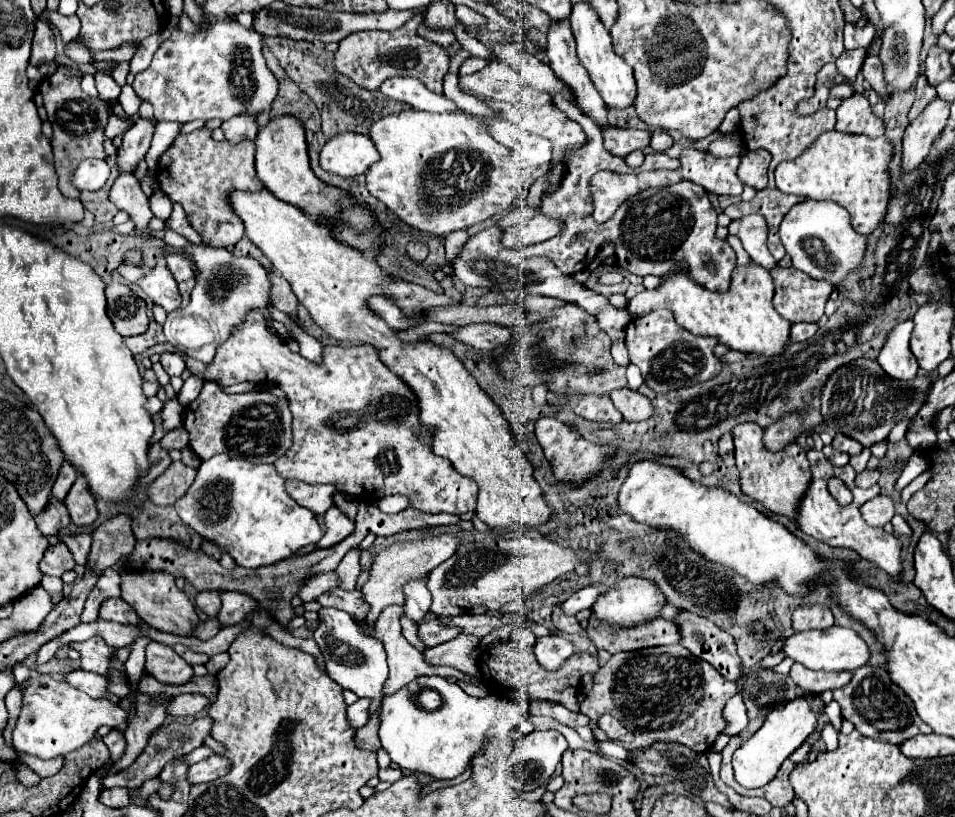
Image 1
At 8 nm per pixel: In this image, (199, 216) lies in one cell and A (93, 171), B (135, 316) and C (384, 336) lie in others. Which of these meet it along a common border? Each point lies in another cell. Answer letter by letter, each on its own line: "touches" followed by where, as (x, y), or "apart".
A: apart
B: apart
C: touches (231, 208)

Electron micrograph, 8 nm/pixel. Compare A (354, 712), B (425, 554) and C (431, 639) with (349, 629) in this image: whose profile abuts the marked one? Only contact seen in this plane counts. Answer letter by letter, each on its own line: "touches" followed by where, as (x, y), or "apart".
A: touches (369, 704)
B: touches (359, 628)
C: apart

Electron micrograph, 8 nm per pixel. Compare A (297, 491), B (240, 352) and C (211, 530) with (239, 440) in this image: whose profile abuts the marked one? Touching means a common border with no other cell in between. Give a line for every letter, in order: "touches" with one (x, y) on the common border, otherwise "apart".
A: apart
B: touches (290, 428)
C: touches (236, 458)

